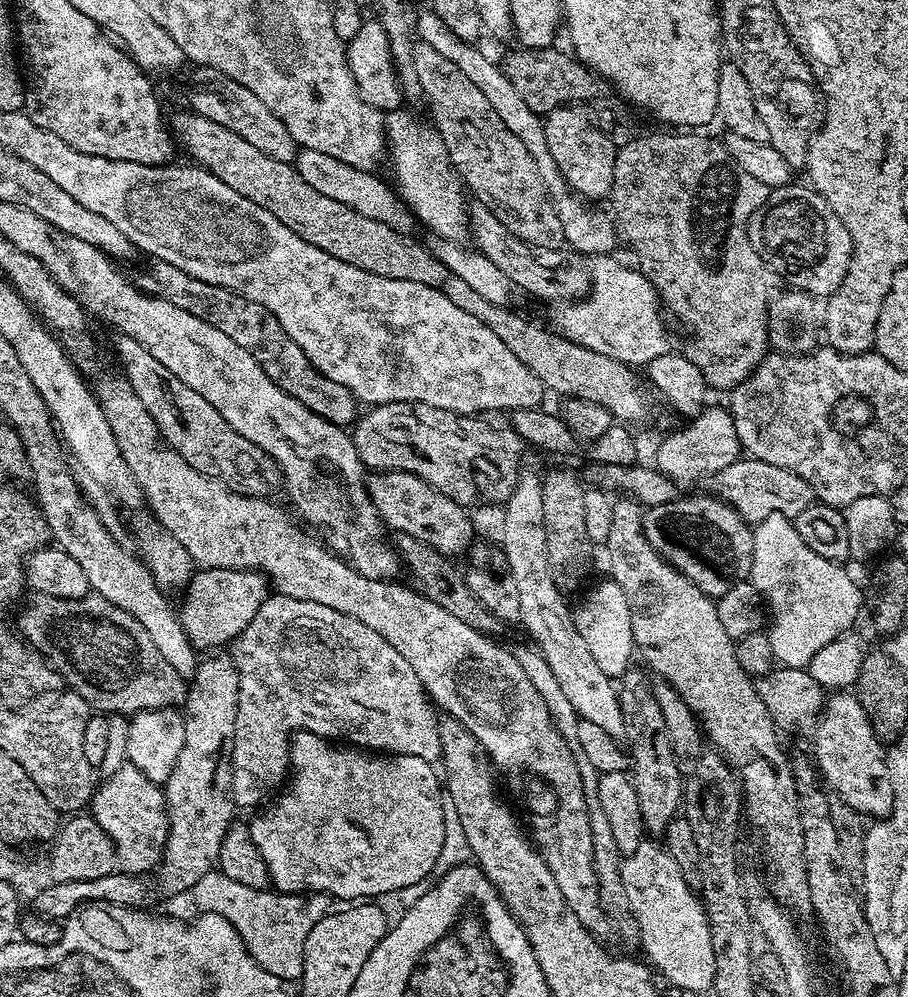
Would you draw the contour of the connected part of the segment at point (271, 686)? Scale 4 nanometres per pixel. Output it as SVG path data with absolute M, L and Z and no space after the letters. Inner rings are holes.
M272 594L258 614L250 618L250 626L236 637L234 647L238 708L232 743L232 798L237 809L267 801L285 783L290 772L290 741L297 730L326 736L333 742L347 742L376 754L417 756L433 762L441 759L438 712L418 674L414 674L414 666L382 634L352 616L318 602ZM256 682L268 682L268 698L252 698Z

